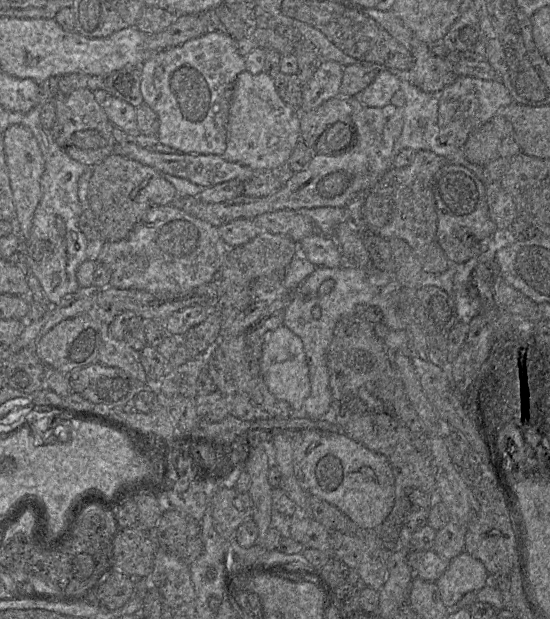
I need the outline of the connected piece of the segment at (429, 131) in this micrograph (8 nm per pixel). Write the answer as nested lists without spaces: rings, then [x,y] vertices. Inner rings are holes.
[[[400,80],[400,90],[405,95],[405,104],[402,108],[403,127],[400,136],[394,143],[392,159],[405,148],[414,151],[428,150],[439,156],[445,157],[451,163],[458,163],[471,170],[480,180],[483,180],[484,166],[468,161],[463,153],[463,147],[455,147],[443,144],[439,140],[439,128],[437,125],[438,101],[440,92],[425,92],[408,81]]]

